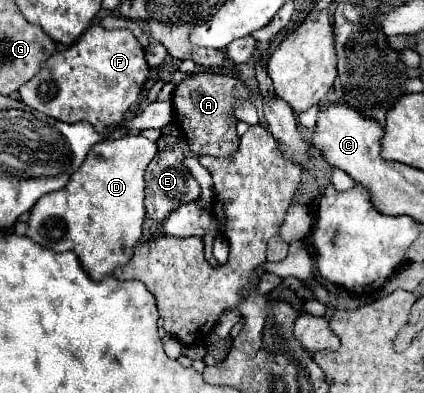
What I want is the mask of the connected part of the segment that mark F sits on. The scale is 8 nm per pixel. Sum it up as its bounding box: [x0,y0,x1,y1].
[19,25,151,133]

